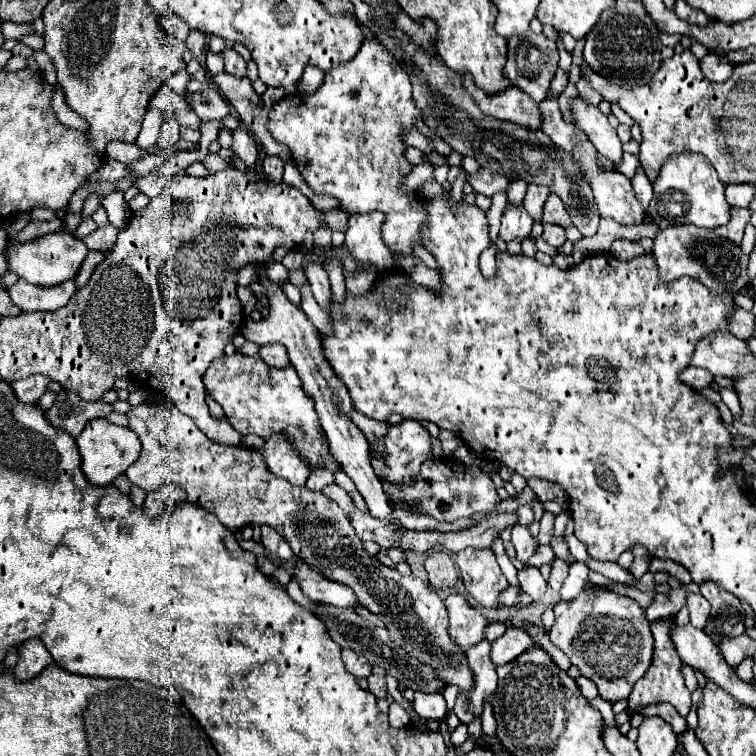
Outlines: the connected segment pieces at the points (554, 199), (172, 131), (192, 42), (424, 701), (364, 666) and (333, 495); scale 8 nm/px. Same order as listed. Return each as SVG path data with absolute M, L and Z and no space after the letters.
M550 196L544 204L544 214L542 214L542 222L546 224L558 224L562 228L568 228L570 226L570 216L568 216L568 210L564 208L562 200L558 196Z
M170 118L170 120L166 120L166 122L162 124L156 146L160 146L162 150L164 150L164 148L176 148L178 140L180 140L180 126L178 126L178 122L176 122L174 118Z
M190 32L190 36L188 36L188 40L186 40L186 46L188 46L188 50L196 56L196 58L200 58L204 52L206 52L206 46L208 46L208 36L206 34L202 34L202 32Z
M414 692L414 710L424 720L444 720L446 718L446 702L440 692L424 694Z
M342 650L342 660L344 660L346 670L348 670L352 676L356 676L356 678L368 678L370 672L372 672L368 660L366 660L364 656L352 652L352 650Z
M330 484L330 486L324 486L322 488L322 494L324 496L328 496L330 500L334 500L342 510L346 510L346 514L350 516L350 512L354 510L354 504L352 504L352 498L340 488L340 486L336 486L336 484Z

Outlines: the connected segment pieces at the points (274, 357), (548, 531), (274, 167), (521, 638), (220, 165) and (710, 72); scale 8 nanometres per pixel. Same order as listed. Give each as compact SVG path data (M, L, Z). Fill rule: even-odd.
M266 344L260 346L260 358L270 366L270 368L284 368L290 364L288 352L282 344Z
M544 512L542 520L540 520L540 534L538 534L538 542L540 544L550 544L554 536L554 516L550 512Z
M266 156L264 158L264 172L274 182L282 182L282 170L284 170L284 162L282 160L278 160L276 156Z
M508 626L508 630L492 642L492 652L490 652L490 660L496 666L508 664L510 660L518 658L522 652L534 648L534 640L522 630L522 628L514 628Z
M209 153L201 162L209 170L210 174L230 168L230 162L222 160L217 153Z
M710 52L700 60L700 68L710 82L724 82L730 78L734 66L728 62L728 58Z

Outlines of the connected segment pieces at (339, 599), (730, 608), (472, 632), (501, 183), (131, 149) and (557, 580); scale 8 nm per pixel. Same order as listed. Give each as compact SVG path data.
M298 560L298 564L296 564L294 578L300 582L302 592L314 602L332 604L338 608L360 606L358 598L354 596L354 592L350 588L346 588L344 584L334 584L332 580L322 580L322 576L318 576L318 572L314 572L312 568L306 568L306 564L302 564L302 560Z
M702 582L700 584L700 594L712 604L710 620L704 628L704 632L712 640L722 640L722 638L734 638L744 632L744 608L740 600L730 594L728 590L716 586L714 582Z
M450 594L444 600L444 604L448 610L450 638L456 646L460 646L462 652L466 652L470 646L474 646L482 640L488 620L476 608L472 608L464 596Z
M480 168L476 174L468 176L468 184L474 188L474 192L484 196L494 196L498 190L506 190L508 182L510 180L506 176L498 172L490 172L486 168Z
M114 140L114 142L108 144L108 152L106 152L106 154L108 154L110 158L120 160L120 162L126 162L126 164L128 164L128 162L136 162L136 160L148 156L148 152L142 150L140 146L128 144L128 142L118 142L118 140Z
M556 558L556 560L552 562L552 572L550 572L550 578L548 578L550 588L552 588L554 592L558 592L558 590L562 588L562 582L566 580L566 576L568 576L568 564L566 564L564 560Z

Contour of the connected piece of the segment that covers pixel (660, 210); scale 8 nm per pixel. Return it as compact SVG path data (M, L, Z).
M694 152L672 154L660 168L658 178L654 180L654 198L648 206L648 216L658 228L694 224L700 228L718 228L730 220L730 206L726 206L724 186L718 180L714 166Z

